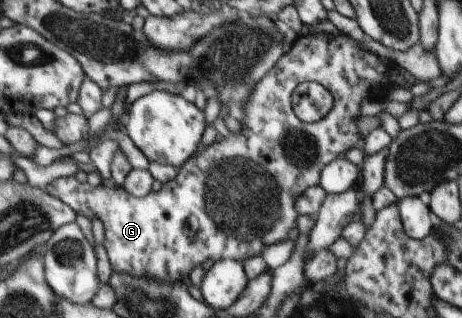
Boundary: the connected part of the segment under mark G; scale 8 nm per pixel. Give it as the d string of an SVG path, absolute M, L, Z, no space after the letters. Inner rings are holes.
M327 32L308 33L307 35L298 36L292 45L291 49L284 53L275 62L275 65L253 86L251 93L242 105L243 118L241 129L238 133L232 134L230 137L221 139L221 141L214 141L212 144L204 147L202 150L195 152L179 169L177 176L168 182L163 183L158 192L149 192L145 197L136 198L134 195L127 193L123 187L115 186L110 189L102 184L93 186L89 182L81 183L75 176L59 178L50 183L46 188L43 188L47 193L53 197L59 198L63 203L66 203L77 215L85 215L87 219L92 220L94 217L101 219L106 239L104 247L108 253L108 258L113 271L127 274L133 278L147 278L148 280L156 281L156 284L170 284L173 286L178 282L182 282L185 275L190 273L201 266L201 263L211 259L211 261L219 260L241 260L253 256L261 256L263 250L273 244L278 244L286 239L289 231L293 231L297 227L297 217L300 213L296 210L295 200L307 188L320 185L320 175L322 169L334 159L339 156L345 156L349 149L360 147L362 132L357 128L355 120L361 115L362 104L369 99L380 99L380 94L385 93L386 88L397 87L394 84L391 76L389 75L389 67L391 61L379 58L375 53L368 50L363 50L359 42L345 34L331 35ZM303 82L319 82L323 87L326 87L332 94L334 104L329 110L329 113L323 119L316 122L302 122L297 115L295 115L292 106L292 93L294 89Z

